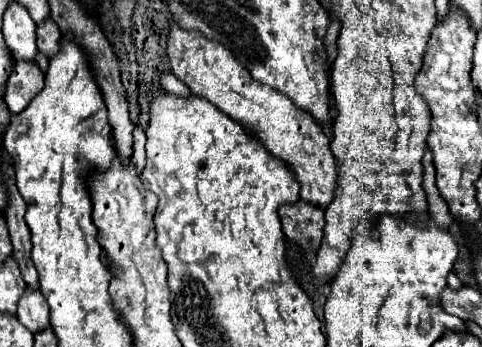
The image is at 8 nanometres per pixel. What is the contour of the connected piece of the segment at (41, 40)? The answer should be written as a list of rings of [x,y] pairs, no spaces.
[[[51,18],[37,24],[37,48],[43,54],[53,56],[55,52],[59,52],[59,40],[61,40],[59,26]]]

